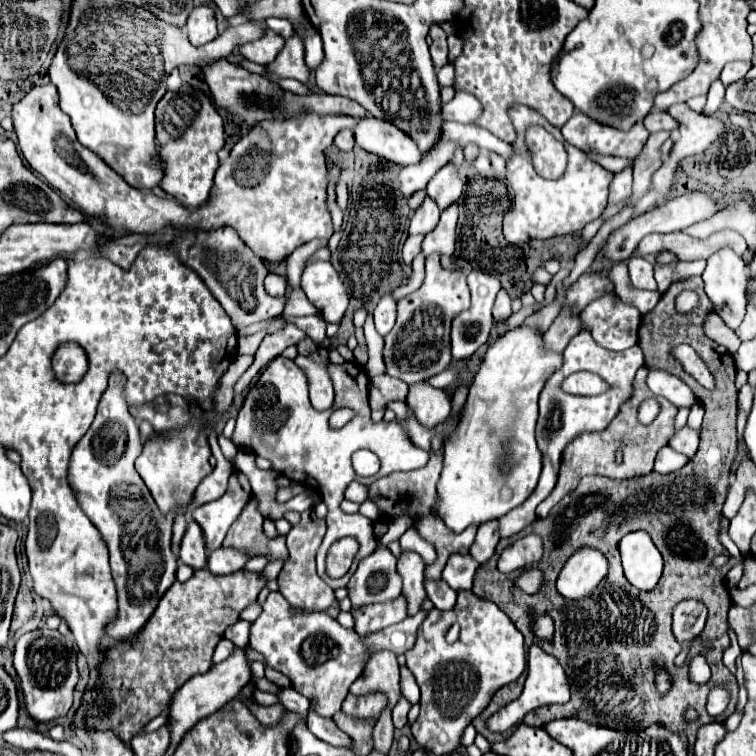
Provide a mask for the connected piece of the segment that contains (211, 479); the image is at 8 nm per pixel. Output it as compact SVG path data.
M213 441L213 443L209 443L209 445L211 445L211 451L213 451L213 457L217 459L217 467L215 467L213 473L207 475L207 479L203 479L203 483L197 487L195 497L193 497L193 501L189 503L189 507L199 507L199 505L205 505L205 503L209 503L209 501L219 499L219 497L225 493L225 489L227 489L227 479L229 479L229 475L231 475L231 471L233 471L231 463L223 457L217 441Z

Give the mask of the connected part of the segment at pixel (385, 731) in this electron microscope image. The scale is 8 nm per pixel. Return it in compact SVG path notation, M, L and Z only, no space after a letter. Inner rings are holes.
M383 709L381 711L381 717L373 729L373 741L375 741L375 749L387 753L391 749L391 743L393 743L393 733L395 733L395 727L393 727L393 721L391 721L391 709Z

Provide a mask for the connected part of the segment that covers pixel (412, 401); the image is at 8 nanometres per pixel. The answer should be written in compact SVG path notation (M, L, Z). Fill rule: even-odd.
M415 383L409 387L407 407L423 427L433 429L449 417L451 399L443 389L435 389L427 383Z

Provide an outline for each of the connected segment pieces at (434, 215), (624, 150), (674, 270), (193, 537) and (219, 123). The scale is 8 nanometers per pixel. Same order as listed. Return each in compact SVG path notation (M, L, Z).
M427 195L425 201L421 203L421 207L415 211L415 215L413 215L413 219L411 219L409 233L411 233L411 235L415 235L415 233L427 235L427 233L435 227L435 223L439 221L439 215L441 215L441 211L439 211L437 203Z
M575 111L560 130L565 141L581 151L625 159L635 159L649 137L649 131L643 127L641 121L631 131L621 131L601 123L593 123L579 111Z
M673 261L673 263L655 263L655 281L659 285L659 293L665 293L673 283L685 281L689 277L701 275L706 261Z
M191 521L187 525L187 531L185 531L183 541L181 541L179 559L193 569L207 567L207 549L203 547L203 533L195 521Z
M181 85L179 91L167 91L163 99L157 103L155 129L159 155L165 161L165 175L159 187L187 209L197 209L209 199L213 175L219 167L217 151L225 143L223 119L217 113L217 107L203 89Z

